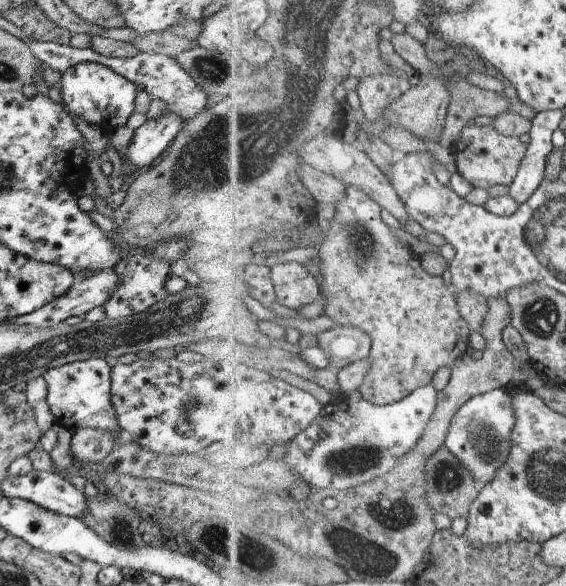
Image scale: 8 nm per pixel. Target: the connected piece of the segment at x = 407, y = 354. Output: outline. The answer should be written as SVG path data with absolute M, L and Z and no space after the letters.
M346 185L344 189L344 197L336 202L333 210L333 220L330 221L330 227L324 238L324 243L319 247L320 259L322 261L322 269L320 274L322 277L322 287L324 295L324 314L331 318L335 325L352 325L362 330L365 330L373 340L373 347L371 350L371 367L359 388L359 392L365 398L366 401L375 405L391 405L403 398L406 398L409 394L412 394L414 390L423 385L429 385L434 380L434 374L444 368L444 366L451 366L463 357L470 347L471 340L471 328L469 327L468 321L463 317L463 314L458 310L458 302L456 302L455 290L452 287L447 287L444 284L444 280L441 277L431 276L428 271L422 266L422 261L414 251L406 248L400 240L396 237L394 229L382 218L380 218L380 204L377 204L366 192L360 190L352 185Z

